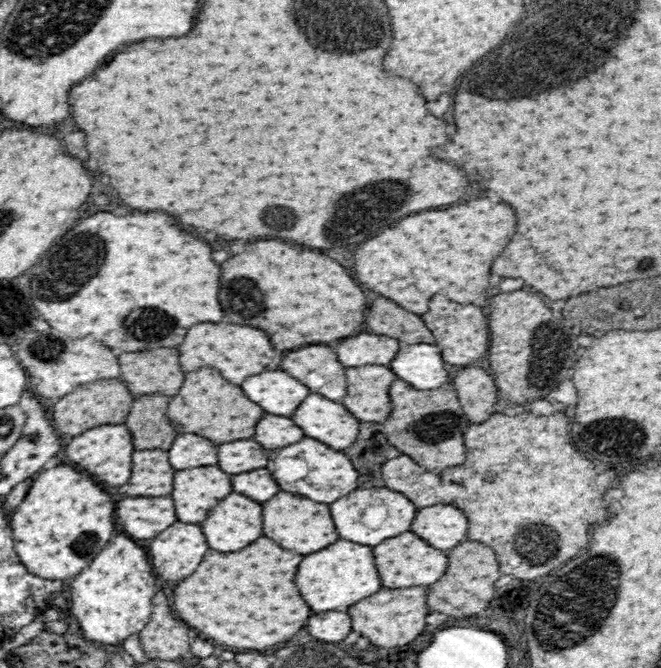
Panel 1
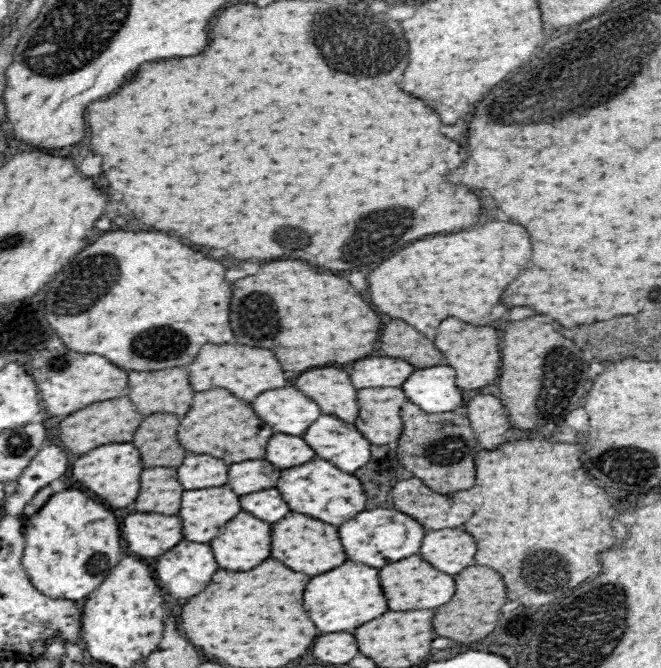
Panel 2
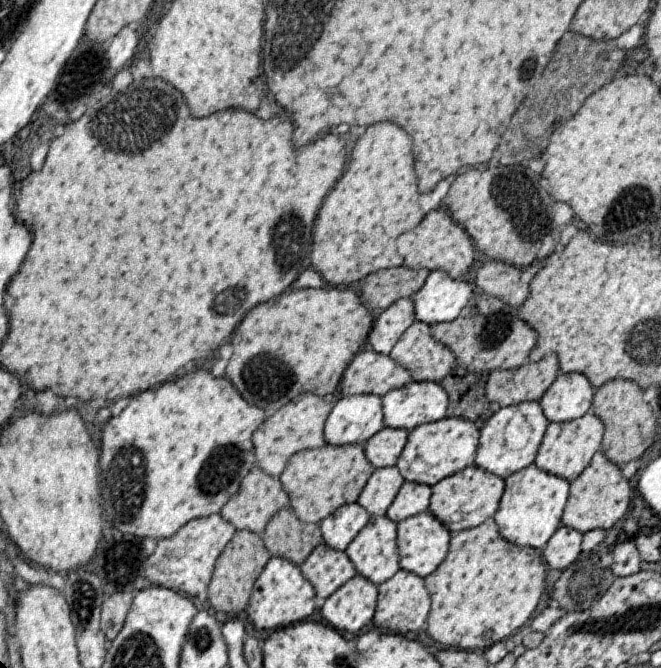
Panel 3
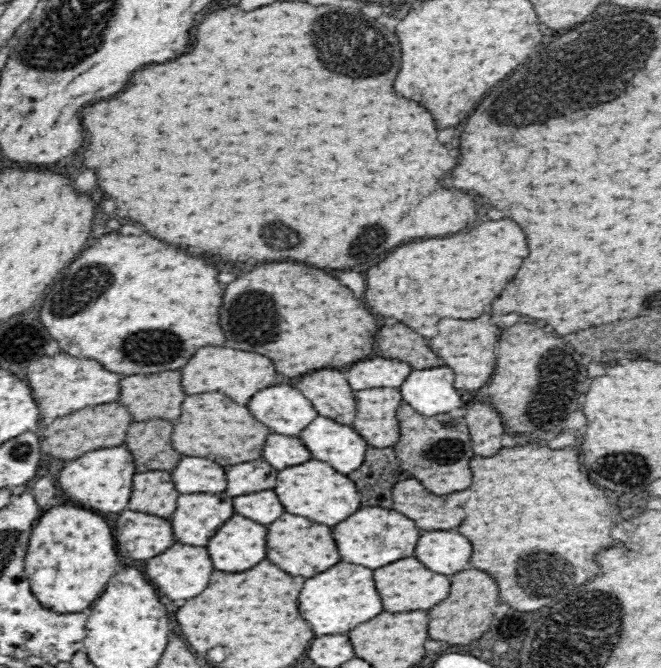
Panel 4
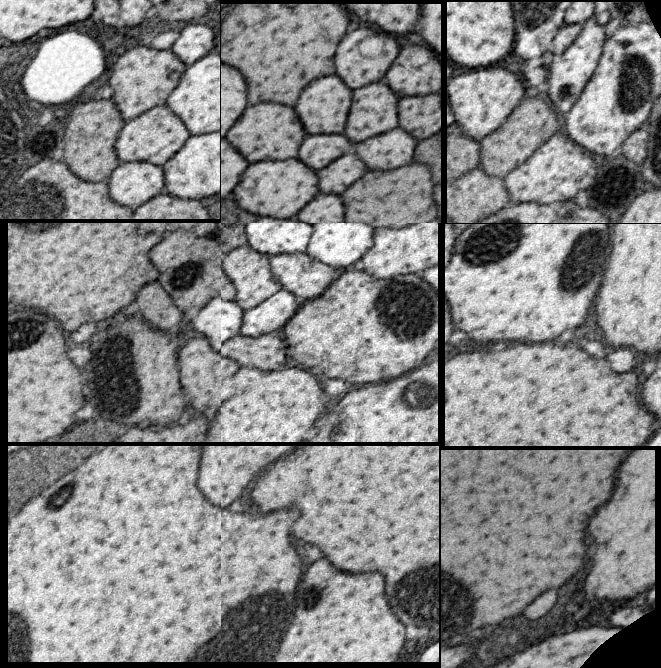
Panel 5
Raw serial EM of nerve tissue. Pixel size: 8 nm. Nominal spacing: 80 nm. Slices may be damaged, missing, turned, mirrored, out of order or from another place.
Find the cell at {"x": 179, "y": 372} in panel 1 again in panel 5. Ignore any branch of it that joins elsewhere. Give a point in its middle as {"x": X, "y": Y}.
{"x": 475, "y": 195}

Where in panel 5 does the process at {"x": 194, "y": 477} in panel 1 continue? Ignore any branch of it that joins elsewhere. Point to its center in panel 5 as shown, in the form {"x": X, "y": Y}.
{"x": 373, "y": 110}

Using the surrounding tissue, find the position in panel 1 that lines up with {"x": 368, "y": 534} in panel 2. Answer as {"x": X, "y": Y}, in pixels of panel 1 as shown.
{"x": 357, "y": 513}

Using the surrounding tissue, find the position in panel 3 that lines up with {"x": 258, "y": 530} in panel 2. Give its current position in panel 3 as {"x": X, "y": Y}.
{"x": 424, "y": 521}

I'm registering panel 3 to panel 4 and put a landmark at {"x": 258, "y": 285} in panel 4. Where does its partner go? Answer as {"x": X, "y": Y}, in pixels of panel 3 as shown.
{"x": 245, "y": 353}

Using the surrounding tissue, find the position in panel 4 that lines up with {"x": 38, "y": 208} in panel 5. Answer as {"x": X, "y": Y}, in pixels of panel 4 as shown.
{"x": 540, "y": 572}

